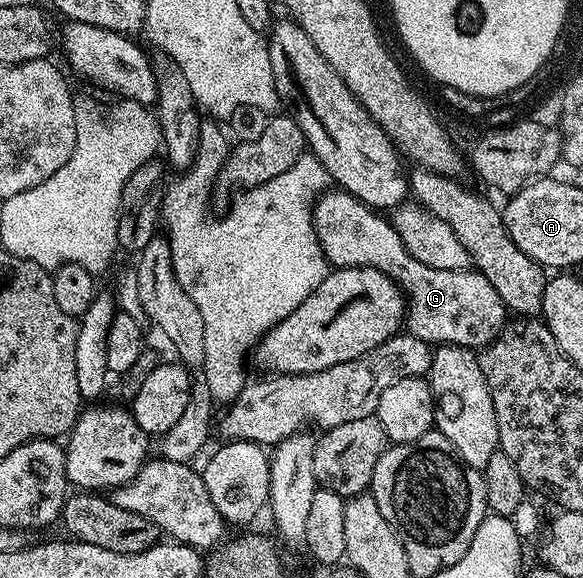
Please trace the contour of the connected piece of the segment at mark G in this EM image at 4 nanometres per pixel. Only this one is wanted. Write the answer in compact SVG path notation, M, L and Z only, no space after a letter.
M328 190L316 201L312 210L312 227L316 229L320 243L324 245L324 254L329 265L337 268L381 268L404 293L406 311L404 324L409 336L422 338L429 346L457 344L473 350L483 349L496 337L506 323L506 309L498 290L477 270L459 268L458 270L438 270L414 258L406 250L400 235L383 215L377 214L357 196L351 196L343 190Z

